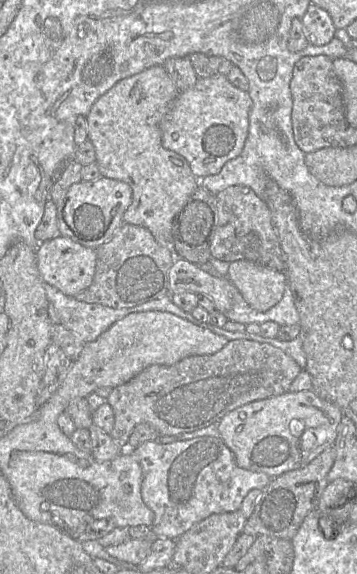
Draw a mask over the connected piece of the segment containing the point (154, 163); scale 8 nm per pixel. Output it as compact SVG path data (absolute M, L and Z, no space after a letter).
M154 65L118 81L92 105L87 116L88 139L93 143L96 163L102 176L126 182L132 189L132 201L123 214L123 223L147 228L156 241L172 249L172 224L194 190L200 185L187 160L163 147L160 123L171 109L179 90L164 65Z

